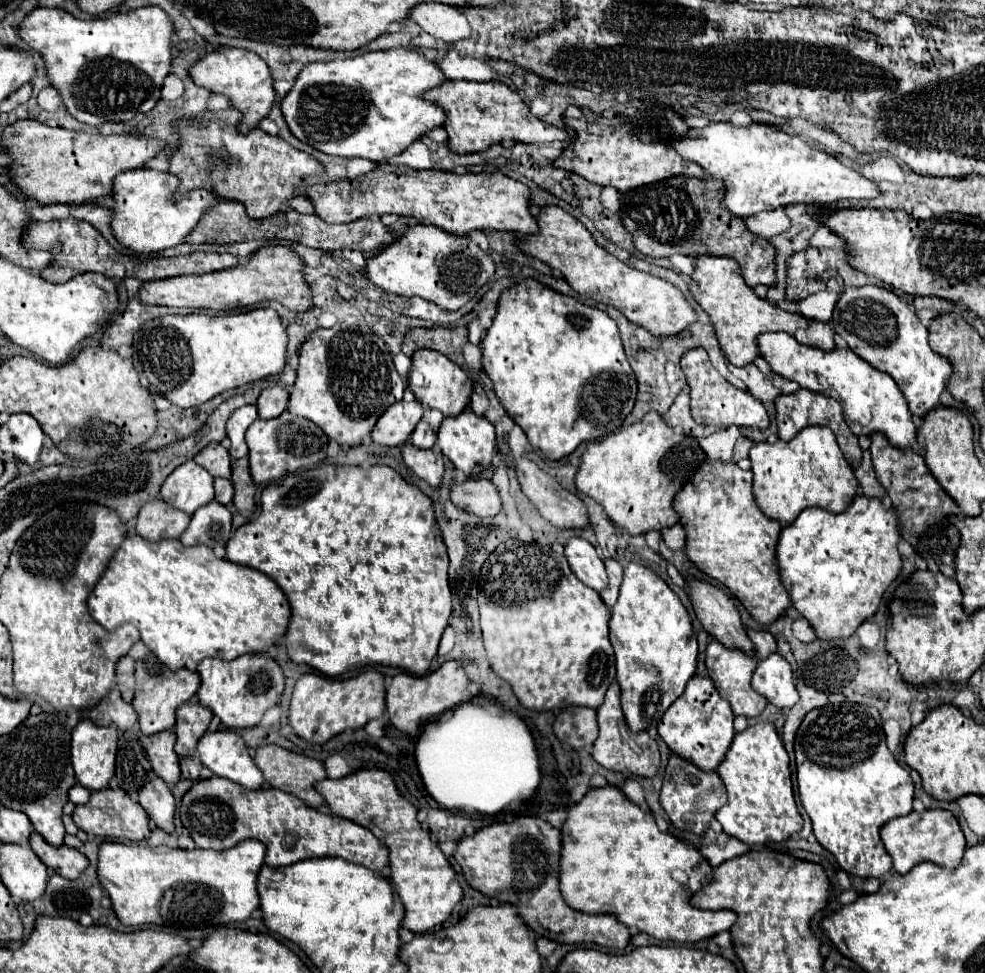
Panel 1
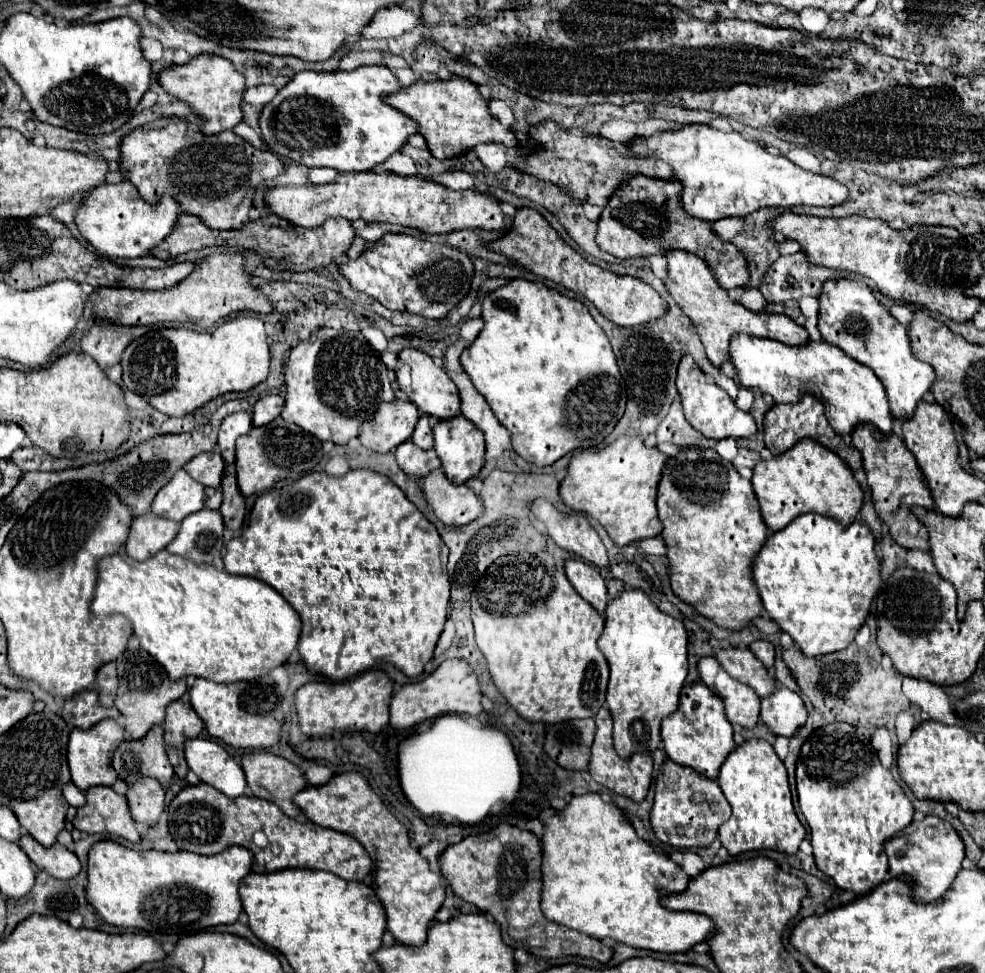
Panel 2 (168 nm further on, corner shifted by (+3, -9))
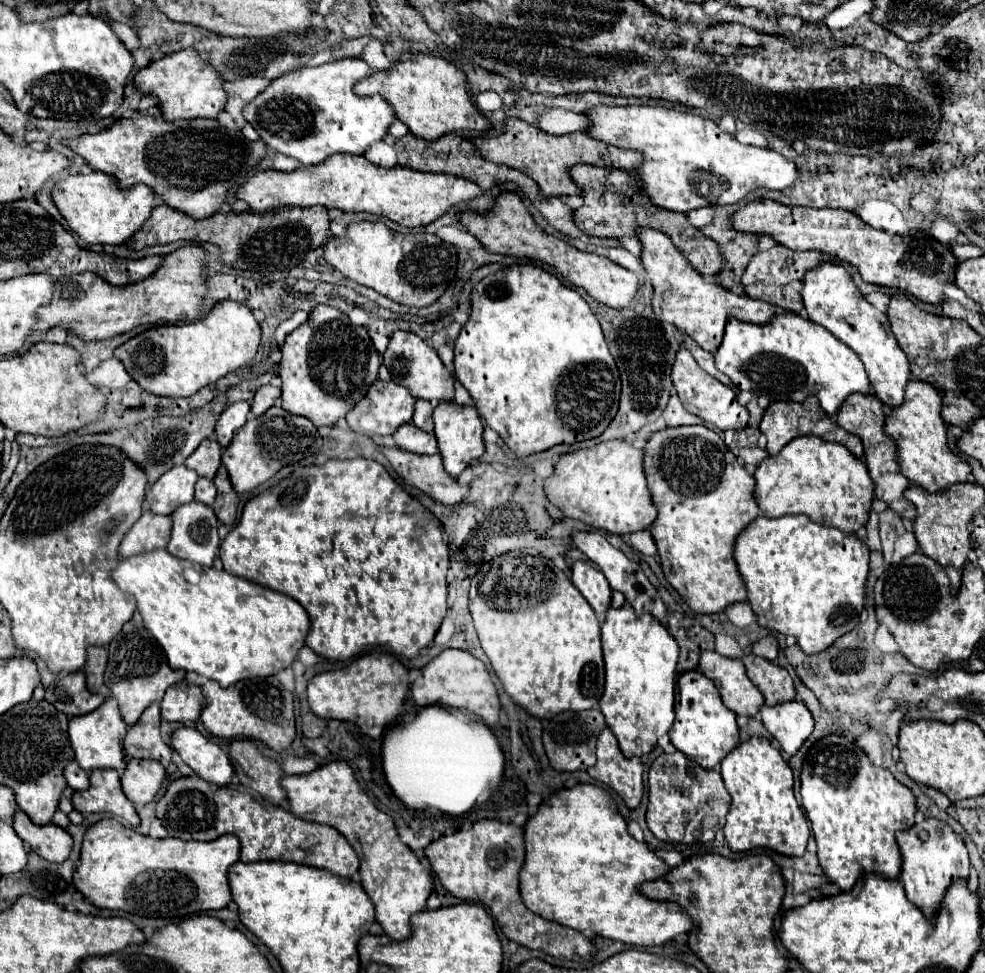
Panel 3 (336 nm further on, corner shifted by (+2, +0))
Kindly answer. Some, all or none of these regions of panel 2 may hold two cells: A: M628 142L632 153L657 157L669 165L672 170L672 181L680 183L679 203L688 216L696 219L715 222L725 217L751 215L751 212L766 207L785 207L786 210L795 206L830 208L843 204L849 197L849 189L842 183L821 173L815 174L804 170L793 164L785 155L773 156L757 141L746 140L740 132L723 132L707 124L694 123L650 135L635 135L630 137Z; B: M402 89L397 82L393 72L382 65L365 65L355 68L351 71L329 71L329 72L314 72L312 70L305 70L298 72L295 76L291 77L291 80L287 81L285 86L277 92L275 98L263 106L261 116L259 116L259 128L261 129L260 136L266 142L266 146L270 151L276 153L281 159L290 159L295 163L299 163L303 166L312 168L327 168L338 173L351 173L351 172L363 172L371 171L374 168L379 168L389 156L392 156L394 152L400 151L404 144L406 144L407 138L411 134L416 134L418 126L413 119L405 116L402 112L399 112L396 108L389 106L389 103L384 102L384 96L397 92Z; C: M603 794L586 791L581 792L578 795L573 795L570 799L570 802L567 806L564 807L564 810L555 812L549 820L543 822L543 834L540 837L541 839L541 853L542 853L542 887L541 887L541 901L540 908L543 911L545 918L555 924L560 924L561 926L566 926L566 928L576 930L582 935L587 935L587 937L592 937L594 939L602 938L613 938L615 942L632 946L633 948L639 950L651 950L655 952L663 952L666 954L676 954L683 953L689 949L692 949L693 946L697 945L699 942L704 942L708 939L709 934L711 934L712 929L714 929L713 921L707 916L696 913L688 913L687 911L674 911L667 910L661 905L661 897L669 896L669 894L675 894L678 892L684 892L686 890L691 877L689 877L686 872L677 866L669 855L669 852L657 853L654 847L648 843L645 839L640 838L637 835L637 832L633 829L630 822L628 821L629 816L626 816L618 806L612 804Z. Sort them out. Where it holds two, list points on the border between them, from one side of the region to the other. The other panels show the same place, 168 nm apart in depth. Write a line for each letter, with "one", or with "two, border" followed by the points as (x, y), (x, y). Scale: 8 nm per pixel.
A: one
B: one
C: one

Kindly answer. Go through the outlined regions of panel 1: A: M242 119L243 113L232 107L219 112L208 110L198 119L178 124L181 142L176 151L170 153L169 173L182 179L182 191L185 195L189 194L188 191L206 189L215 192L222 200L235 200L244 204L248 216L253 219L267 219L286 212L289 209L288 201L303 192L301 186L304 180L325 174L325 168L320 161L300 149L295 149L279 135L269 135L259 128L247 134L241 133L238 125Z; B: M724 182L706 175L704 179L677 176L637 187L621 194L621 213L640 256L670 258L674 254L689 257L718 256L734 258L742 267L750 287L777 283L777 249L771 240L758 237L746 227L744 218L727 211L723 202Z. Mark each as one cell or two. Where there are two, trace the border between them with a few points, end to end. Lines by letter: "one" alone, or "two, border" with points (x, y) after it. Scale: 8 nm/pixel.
A: one
B: one

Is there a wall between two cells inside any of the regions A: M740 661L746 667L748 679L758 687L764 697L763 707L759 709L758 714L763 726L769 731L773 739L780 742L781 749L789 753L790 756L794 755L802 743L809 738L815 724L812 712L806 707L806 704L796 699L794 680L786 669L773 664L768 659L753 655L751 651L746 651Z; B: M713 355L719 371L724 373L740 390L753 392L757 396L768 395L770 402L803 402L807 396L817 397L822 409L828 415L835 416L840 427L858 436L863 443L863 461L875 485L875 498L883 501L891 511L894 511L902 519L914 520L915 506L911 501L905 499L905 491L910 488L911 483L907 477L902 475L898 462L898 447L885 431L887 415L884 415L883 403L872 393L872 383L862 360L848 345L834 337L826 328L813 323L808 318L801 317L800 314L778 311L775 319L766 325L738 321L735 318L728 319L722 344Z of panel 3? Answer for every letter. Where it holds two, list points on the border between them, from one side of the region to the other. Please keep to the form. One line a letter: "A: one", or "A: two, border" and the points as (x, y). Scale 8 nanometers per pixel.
A: two, border (795, 699), (778, 702), (774, 705), (763, 703)
B: two, border (871, 393), (852, 392), (843, 401), (835, 415)

